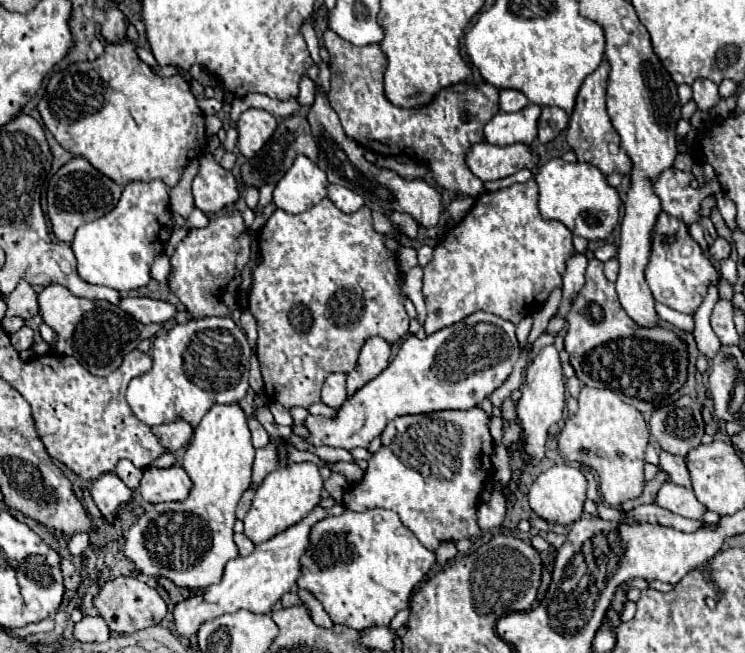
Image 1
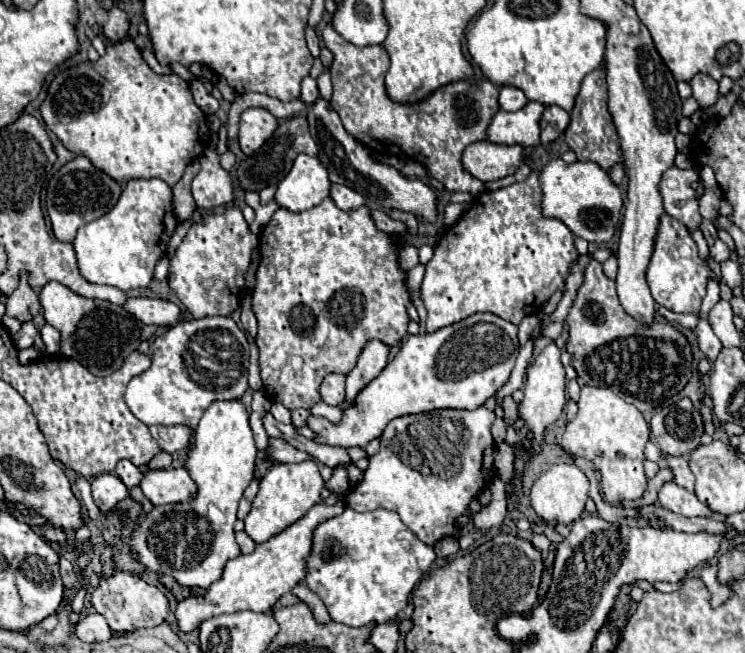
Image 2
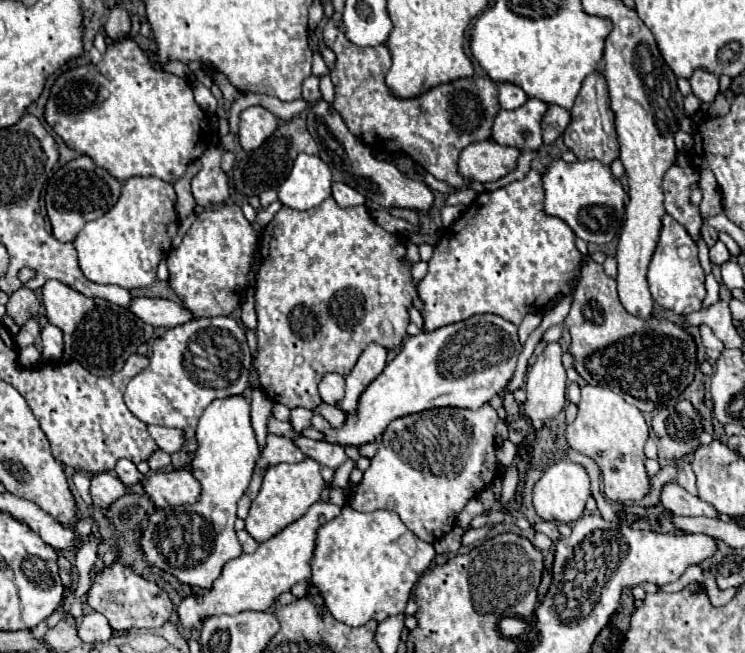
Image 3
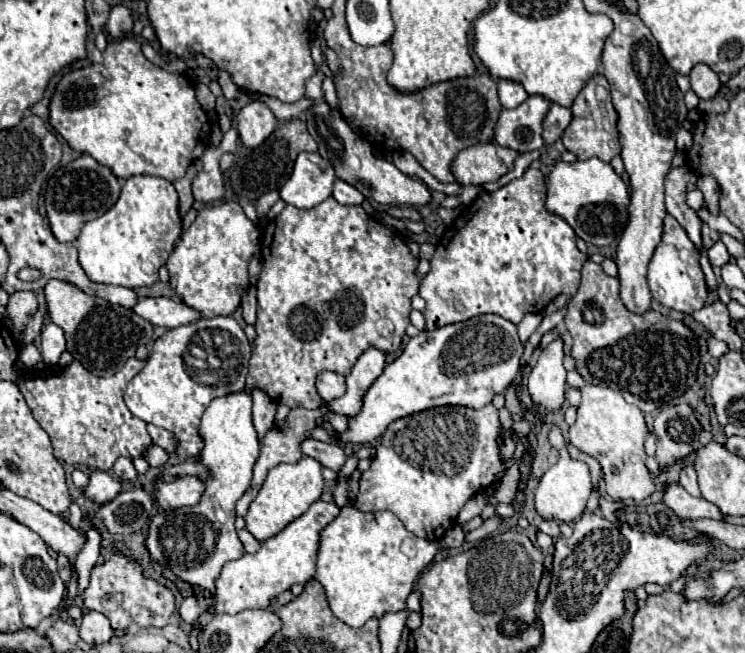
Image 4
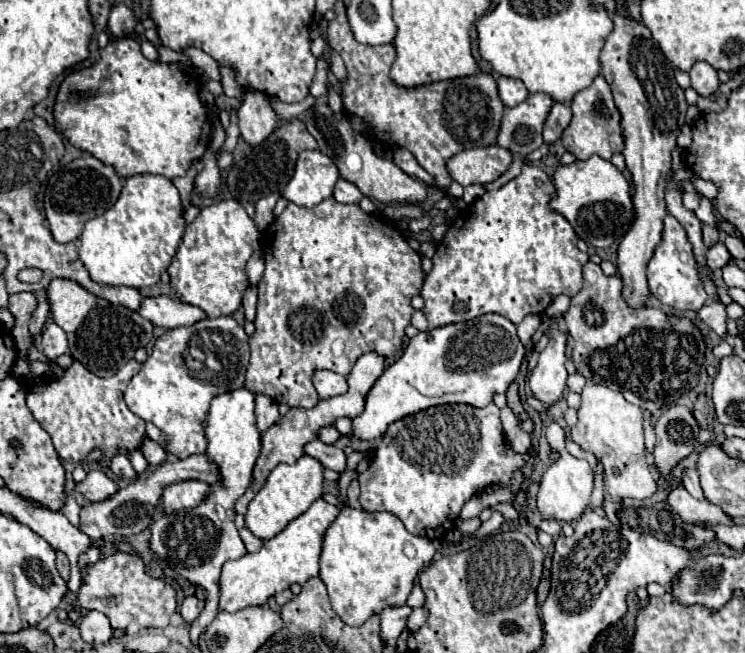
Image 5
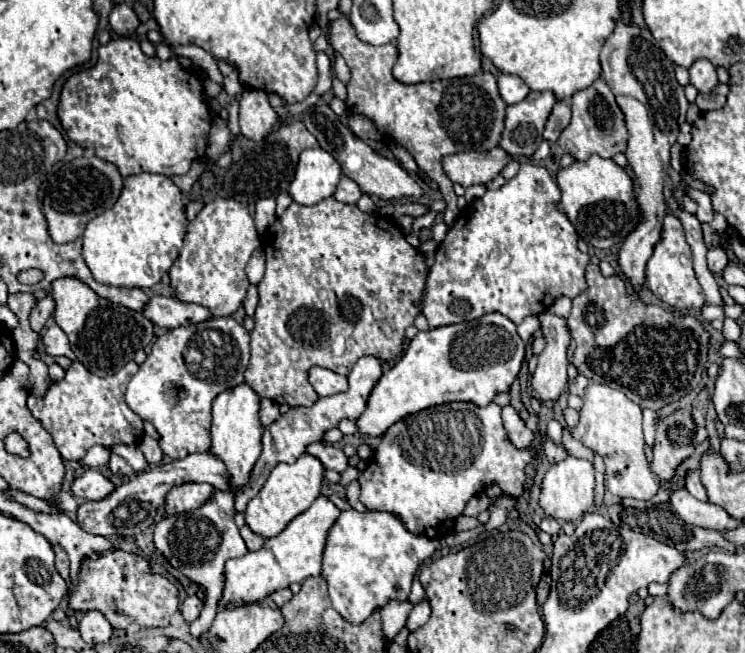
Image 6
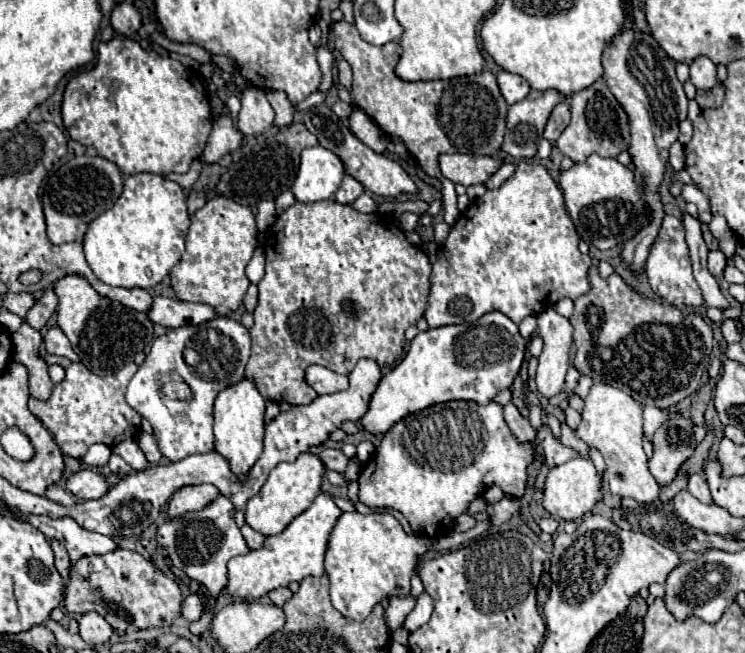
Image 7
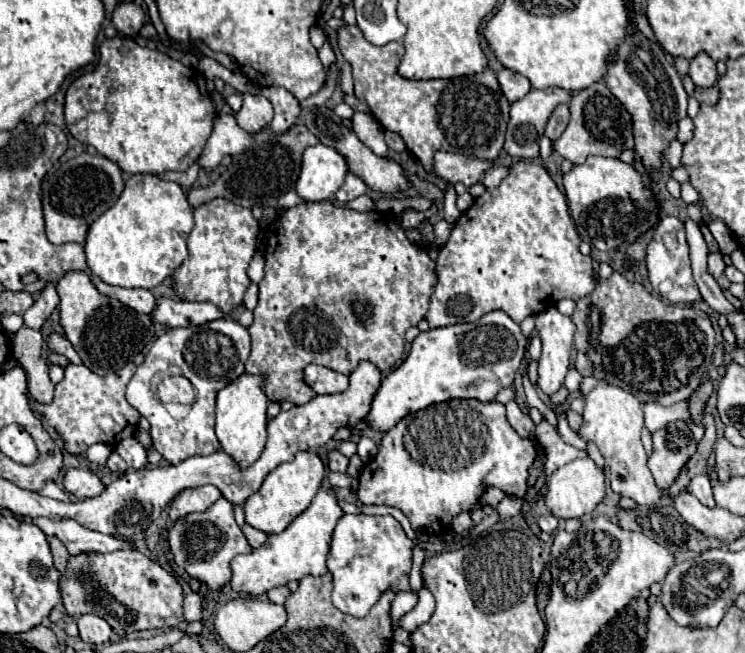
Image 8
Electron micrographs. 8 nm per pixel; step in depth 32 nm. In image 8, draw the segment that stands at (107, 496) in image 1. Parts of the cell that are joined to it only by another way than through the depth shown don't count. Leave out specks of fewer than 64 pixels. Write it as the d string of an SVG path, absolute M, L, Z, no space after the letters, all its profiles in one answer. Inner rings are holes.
M70 468L64 474L64 490L72 492L80 500L96 496L96 492L100 492L100 488L104 488L102 480L90 470Z

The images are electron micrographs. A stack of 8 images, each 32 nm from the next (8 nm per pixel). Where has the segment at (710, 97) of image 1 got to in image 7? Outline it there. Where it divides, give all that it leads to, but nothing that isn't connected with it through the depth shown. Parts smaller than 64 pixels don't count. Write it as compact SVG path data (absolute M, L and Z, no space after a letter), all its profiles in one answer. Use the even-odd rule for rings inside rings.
M698 56L696 60L692 60L690 64L690 80L696 88L700 90L710 90L712 86L718 84L716 78L716 64L706 58L706 56Z

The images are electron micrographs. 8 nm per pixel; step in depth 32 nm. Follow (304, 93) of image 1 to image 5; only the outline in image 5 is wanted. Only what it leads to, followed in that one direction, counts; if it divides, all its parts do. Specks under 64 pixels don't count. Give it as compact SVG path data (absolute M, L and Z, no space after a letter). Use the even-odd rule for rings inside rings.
M320 56L318 58L318 70L316 70L316 80L314 80L314 84L312 84L312 88L310 88L310 94L312 96L316 96L316 98L320 98L322 94L326 94L328 92L328 60L326 60L326 56Z

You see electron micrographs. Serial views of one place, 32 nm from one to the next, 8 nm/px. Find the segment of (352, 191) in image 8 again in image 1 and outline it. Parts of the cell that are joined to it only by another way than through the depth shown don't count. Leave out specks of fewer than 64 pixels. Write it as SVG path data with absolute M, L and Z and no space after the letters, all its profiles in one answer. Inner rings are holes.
M330 184L328 186L328 198L336 204L336 208L340 208L342 212L356 212L358 208L364 206L364 198L344 186L336 186Z

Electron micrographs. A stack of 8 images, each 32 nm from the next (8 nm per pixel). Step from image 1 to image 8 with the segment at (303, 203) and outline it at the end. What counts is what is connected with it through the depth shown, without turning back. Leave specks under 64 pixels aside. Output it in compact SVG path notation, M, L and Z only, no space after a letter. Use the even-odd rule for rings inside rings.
M318 142L314 148L308 148L304 152L296 192L306 202L328 200L340 190L346 174L348 174L346 158L336 148Z

